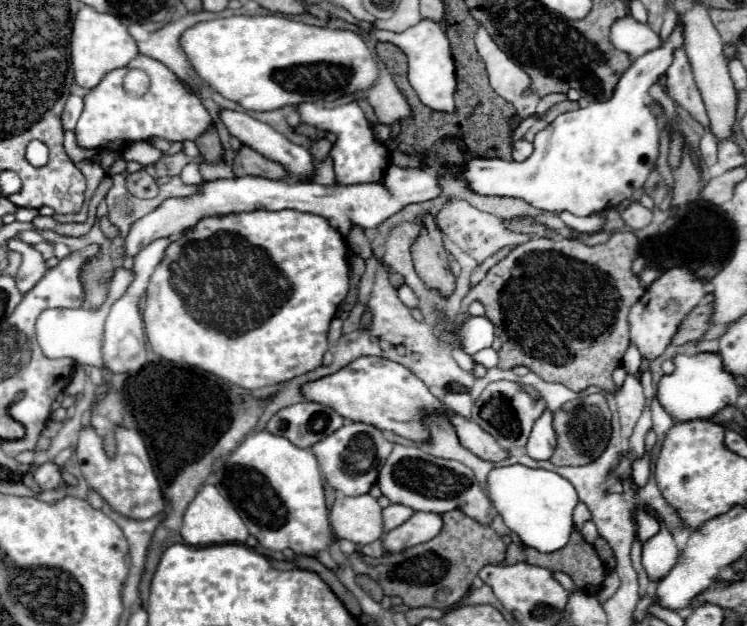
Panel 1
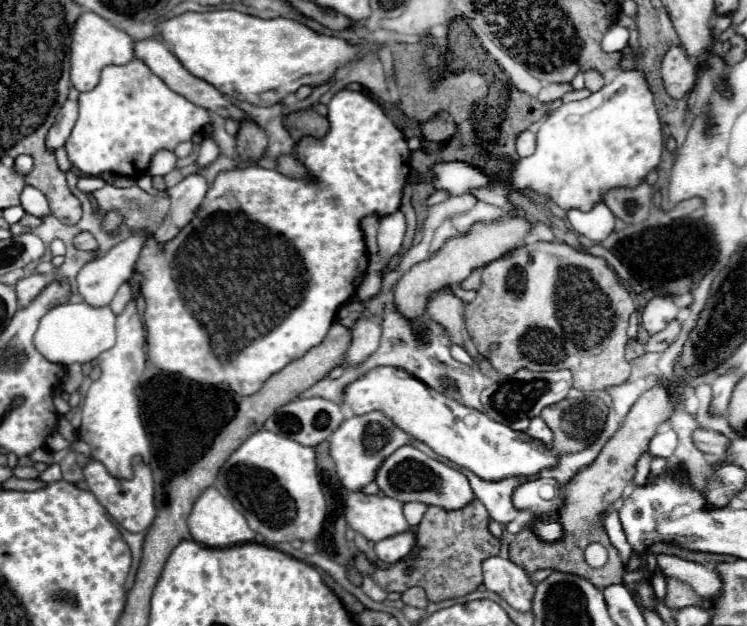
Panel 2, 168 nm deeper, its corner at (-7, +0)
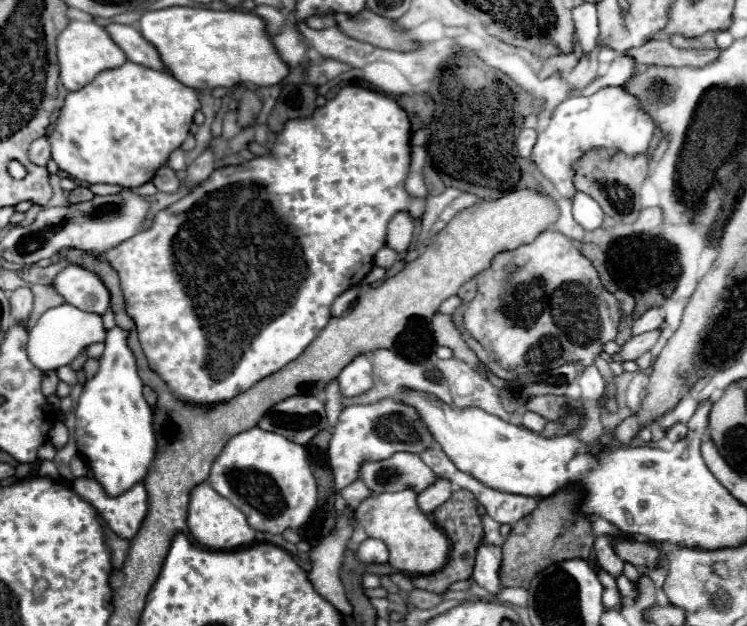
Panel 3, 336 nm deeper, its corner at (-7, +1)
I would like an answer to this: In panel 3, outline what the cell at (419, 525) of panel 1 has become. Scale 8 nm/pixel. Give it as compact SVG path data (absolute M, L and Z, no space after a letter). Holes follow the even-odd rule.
M366 539L356 549L356 557L362 563L386 563L388 561L388 547L380 539Z

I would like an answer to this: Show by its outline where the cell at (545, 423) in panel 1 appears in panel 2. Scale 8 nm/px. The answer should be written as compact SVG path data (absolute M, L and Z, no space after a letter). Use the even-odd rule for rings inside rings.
M536 416L530 426L528 426L528 436L536 438L536 440L544 440L544 444L548 444L548 448L552 448L552 432L550 428L544 424L544 420L540 416Z

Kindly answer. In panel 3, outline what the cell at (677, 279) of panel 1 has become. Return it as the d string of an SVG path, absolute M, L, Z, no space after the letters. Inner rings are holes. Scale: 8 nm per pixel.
M652 307L640 319L634 321L632 333L640 335L640 333L646 333L646 331L652 331L652 329L660 329L662 323L664 323L664 309L662 307Z

